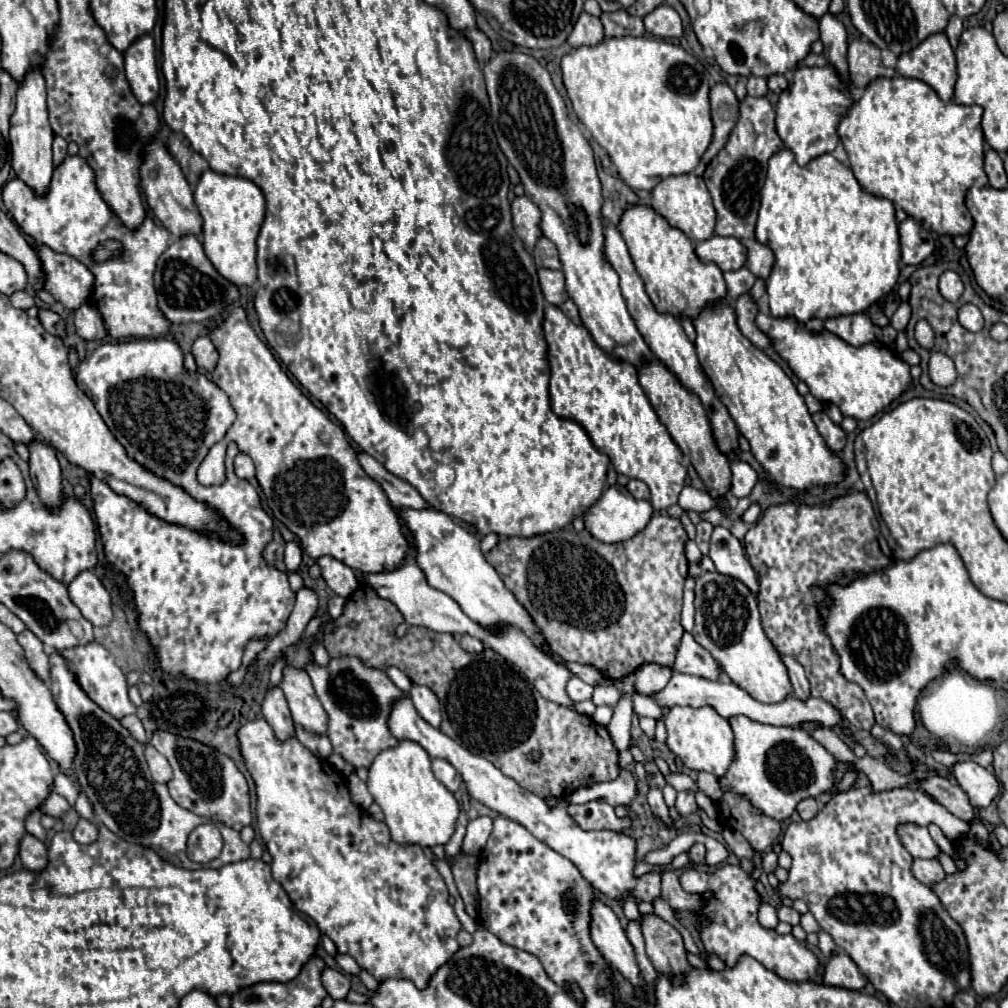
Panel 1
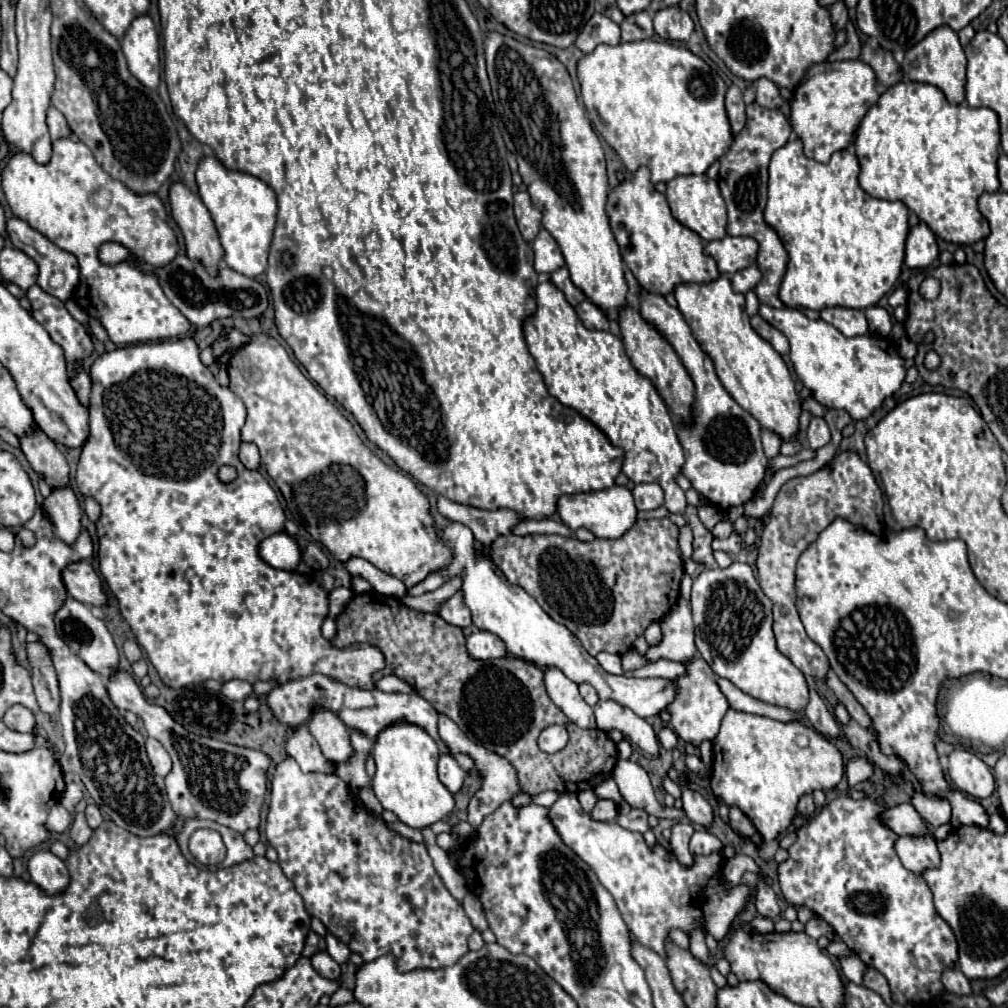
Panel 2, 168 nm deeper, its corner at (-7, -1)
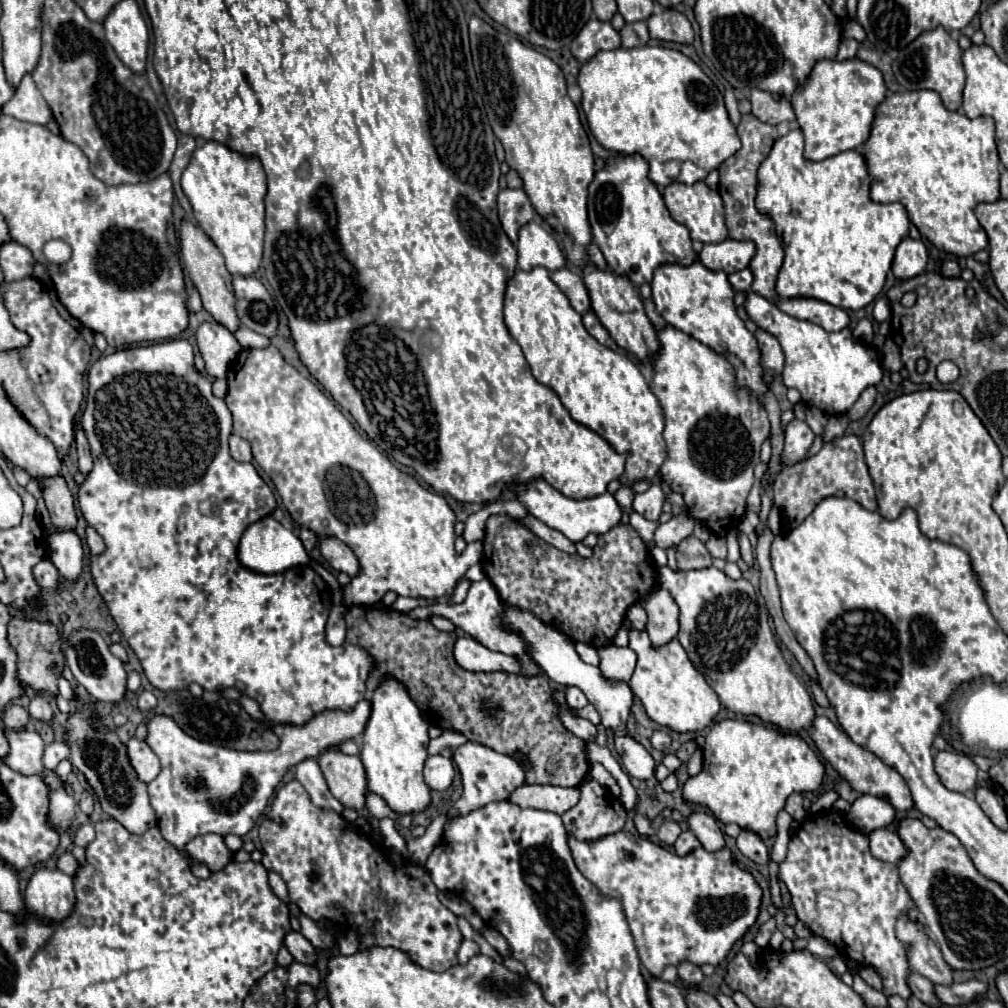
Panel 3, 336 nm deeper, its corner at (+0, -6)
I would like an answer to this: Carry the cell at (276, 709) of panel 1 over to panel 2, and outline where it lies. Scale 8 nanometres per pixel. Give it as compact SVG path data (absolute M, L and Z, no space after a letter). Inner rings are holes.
M297 725L295 729L287 729L287 743L285 743L287 755L291 755L299 767L307 771L323 771L333 773L333 767L327 765L327 759L323 757L317 741L309 733L307 725Z

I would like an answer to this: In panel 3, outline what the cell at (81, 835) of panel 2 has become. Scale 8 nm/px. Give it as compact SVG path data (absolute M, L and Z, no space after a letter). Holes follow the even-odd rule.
M88 822L88 824L84 824L84 826L76 832L76 836L74 836L74 844L80 846L80 848L86 848L88 842L92 842L94 836L96 836L96 834L94 834L94 826Z

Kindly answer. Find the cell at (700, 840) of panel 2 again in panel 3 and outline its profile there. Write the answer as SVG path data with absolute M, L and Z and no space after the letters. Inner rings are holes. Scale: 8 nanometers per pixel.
M684 830L684 832L678 836L678 840L674 842L674 850L676 850L678 856L684 856L684 854L688 854L690 850L694 850L694 848L698 848L698 846L700 846L700 842L696 840L696 836L694 836L690 830Z

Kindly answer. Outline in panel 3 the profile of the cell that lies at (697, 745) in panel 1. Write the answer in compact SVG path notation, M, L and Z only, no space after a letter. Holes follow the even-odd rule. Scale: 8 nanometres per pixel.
M630 630L628 632L628 648L632 648L638 656L636 670L628 686L634 696L640 698L646 714L658 722L660 726L668 726L676 732L694 732L706 728L712 718L720 710L720 702L716 692L708 686L706 678L692 666L688 654L674 638L664 646L652 646L646 630Z

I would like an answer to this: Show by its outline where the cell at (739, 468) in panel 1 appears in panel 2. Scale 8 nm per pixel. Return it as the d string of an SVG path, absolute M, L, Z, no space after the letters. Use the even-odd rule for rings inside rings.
M645 289L639 293L639 313L645 321L649 321L675 349L679 359L683 361L687 373L695 383L695 423L693 427L679 429L679 439L685 449L685 465L683 475L691 481L693 489L705 495L715 507L729 509L741 503L747 503L757 485L763 481L767 457L761 449L761 427L759 423L743 411L733 397L725 391L719 377L715 375L713 361L701 351L699 343L693 339L689 325L677 307L671 307L665 297L653 295Z

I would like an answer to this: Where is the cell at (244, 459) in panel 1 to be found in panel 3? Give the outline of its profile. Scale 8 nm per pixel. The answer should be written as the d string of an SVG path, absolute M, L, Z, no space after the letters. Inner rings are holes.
M230 434L230 454L234 460L238 462L250 462L252 460L252 452L250 452L250 442L240 438L238 434Z

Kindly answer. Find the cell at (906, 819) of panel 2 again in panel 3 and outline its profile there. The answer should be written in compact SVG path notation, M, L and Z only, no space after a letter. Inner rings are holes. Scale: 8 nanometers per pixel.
M862 794L850 806L846 814L848 824L852 824L862 834L868 834L876 828L884 828L894 822L894 808L884 800L870 794Z

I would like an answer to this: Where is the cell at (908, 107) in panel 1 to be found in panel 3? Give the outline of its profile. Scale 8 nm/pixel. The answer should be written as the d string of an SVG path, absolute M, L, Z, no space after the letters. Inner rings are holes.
M934 90L896 92L876 108L876 120L866 142L864 158L872 176L872 200L904 204L920 234L936 248L954 256L974 256L988 246L988 236L974 216L974 208L980 202L994 202L1000 198L1000 160L994 142L994 120L990 116L970 120L960 112L950 112Z

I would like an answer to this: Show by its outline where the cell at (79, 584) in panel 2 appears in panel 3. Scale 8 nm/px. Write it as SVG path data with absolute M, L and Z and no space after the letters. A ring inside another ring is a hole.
M40 560L40 562L32 568L32 574L34 574L34 580L38 582L40 588L44 588L44 590L48 590L48 592L56 590L60 576L58 576L58 570L52 566L50 560Z

